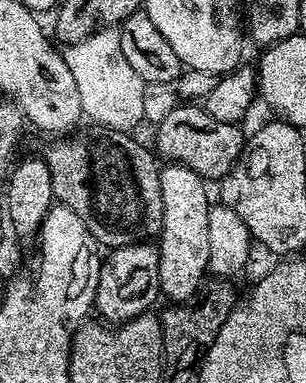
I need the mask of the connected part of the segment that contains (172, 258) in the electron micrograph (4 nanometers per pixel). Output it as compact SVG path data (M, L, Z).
M165 164L160 167L161 191L163 192L163 228L156 243L158 252L158 284L160 293L169 297L173 304L184 304L197 297L203 283L209 274L209 251L207 241L207 220L211 199L205 191L206 179L200 178L194 170L186 166Z

